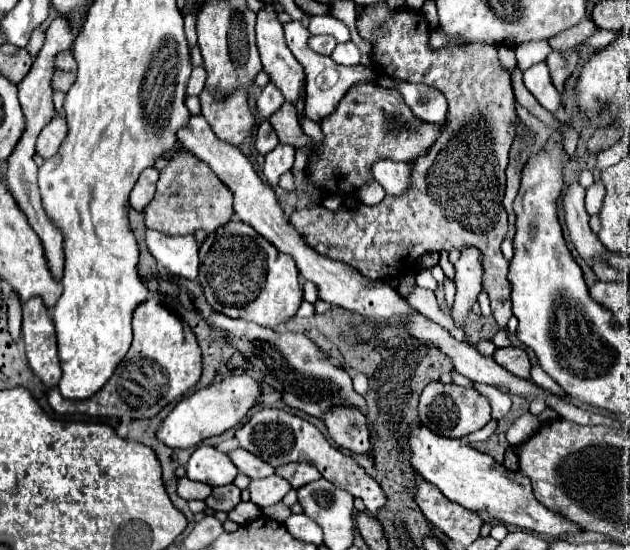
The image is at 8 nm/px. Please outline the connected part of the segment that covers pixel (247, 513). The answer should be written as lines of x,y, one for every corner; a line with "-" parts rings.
251,501
249,503
239,503
235,509
229,511
229,519
239,523
239,525
245,525
245,523
257,519
259,515
261,515
261,509

